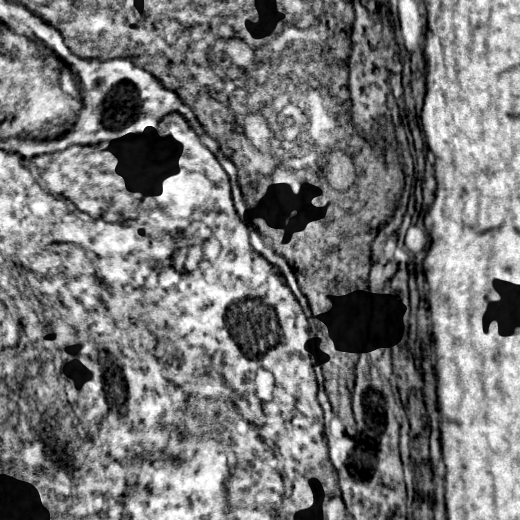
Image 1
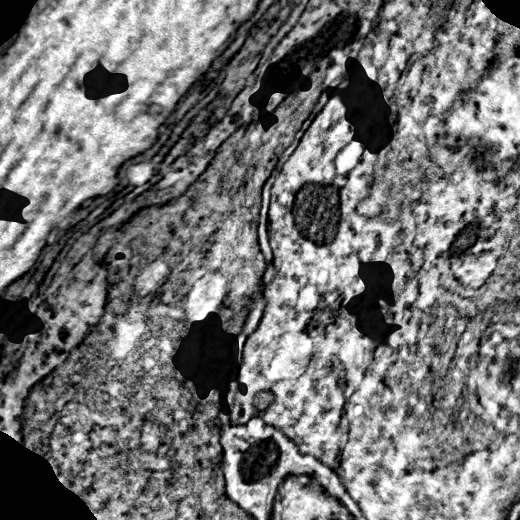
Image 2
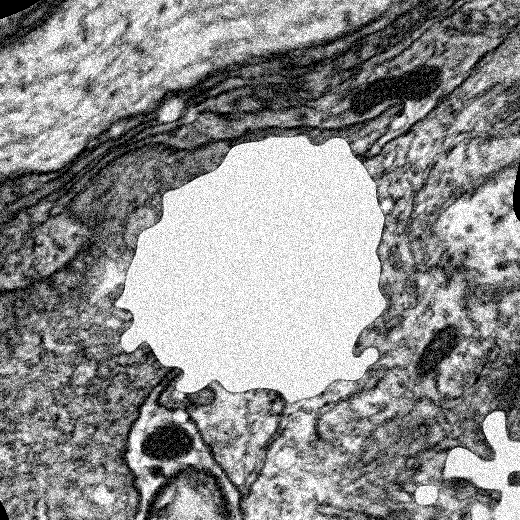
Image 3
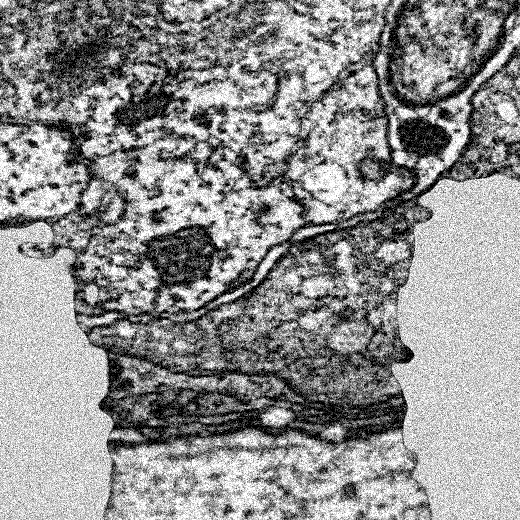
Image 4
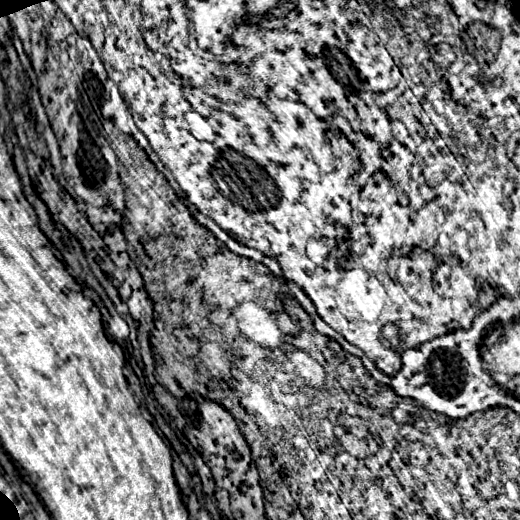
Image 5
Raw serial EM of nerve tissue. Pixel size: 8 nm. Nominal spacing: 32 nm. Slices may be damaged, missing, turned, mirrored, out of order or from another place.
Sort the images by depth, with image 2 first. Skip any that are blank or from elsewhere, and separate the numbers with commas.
2, 5, 1, 3, 4

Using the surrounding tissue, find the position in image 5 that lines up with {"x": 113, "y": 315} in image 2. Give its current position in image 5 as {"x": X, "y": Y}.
{"x": 236, "y": 404}

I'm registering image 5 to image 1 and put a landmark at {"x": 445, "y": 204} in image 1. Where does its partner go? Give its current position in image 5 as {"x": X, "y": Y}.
{"x": 112, "y": 372}

